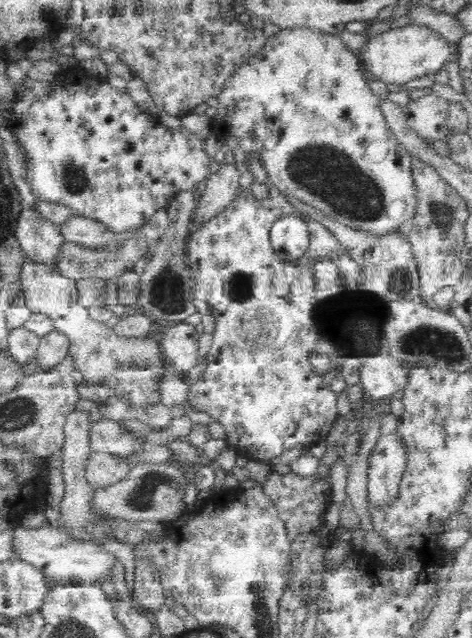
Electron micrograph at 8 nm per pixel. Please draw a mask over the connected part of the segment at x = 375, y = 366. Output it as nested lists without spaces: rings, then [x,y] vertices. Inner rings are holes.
[[[390,353],[360,356],[360,382],[366,399],[399,396],[410,381],[410,369]]]

